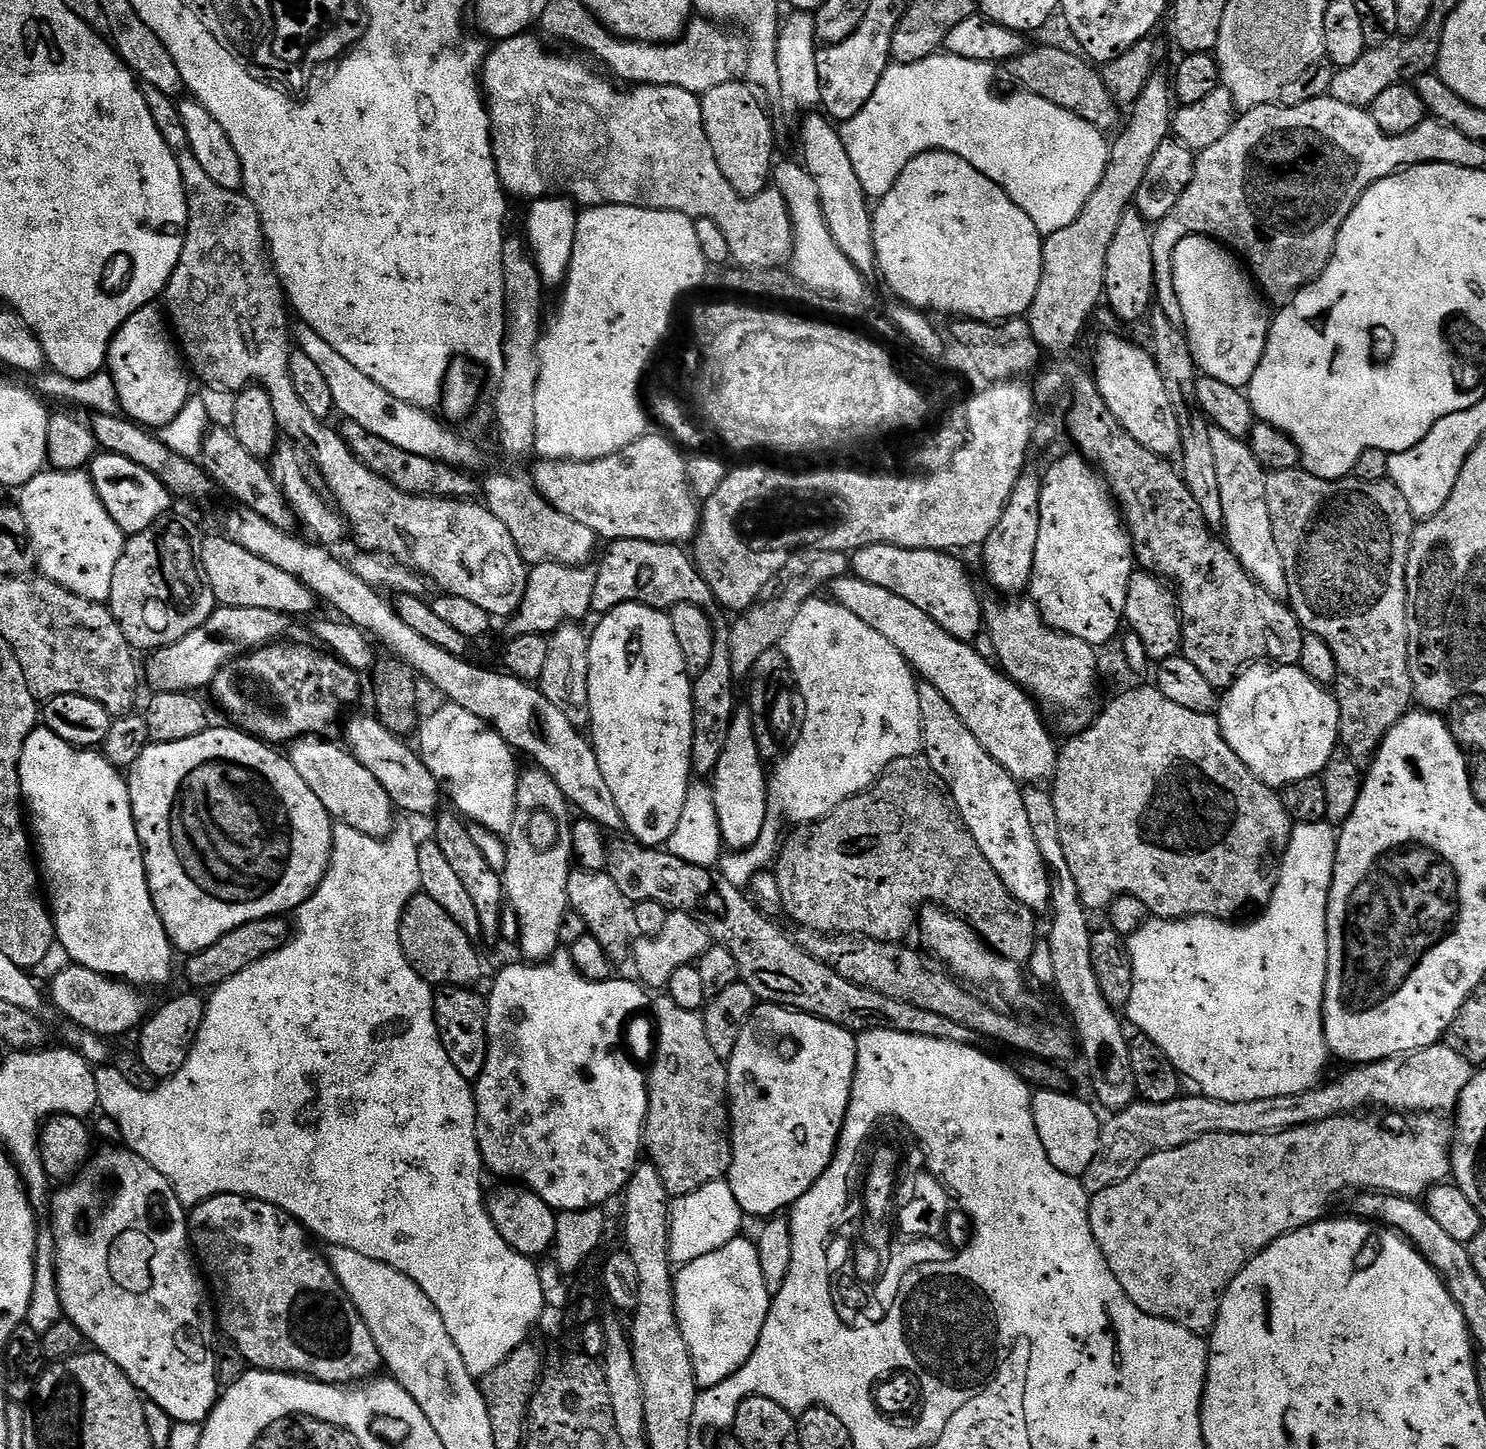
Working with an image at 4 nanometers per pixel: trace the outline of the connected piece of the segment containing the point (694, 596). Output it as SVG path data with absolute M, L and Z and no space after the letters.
M614 540L607 548L608 553L601 558L596 568L593 613L607 614L623 604L645 604L661 610L670 610L676 604L693 604L701 608L712 622L712 657L706 670L702 670L702 674L692 681L692 771L700 778L711 777L718 766L722 750L725 749L732 716L738 707L738 679L730 660L729 617L725 609L716 603L706 578L702 578L700 569L696 566L695 559L689 553L687 556L681 545Z

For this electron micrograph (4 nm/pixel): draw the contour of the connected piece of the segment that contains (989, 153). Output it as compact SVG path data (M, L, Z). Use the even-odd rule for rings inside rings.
M937 54L913 64L889 63L888 68L882 74L882 82L878 82L878 90L874 90L874 94L870 94L870 102L866 102L866 106L862 106L862 110L858 110L858 114L854 114L854 118L839 125L842 143L846 146L855 173L858 174L862 190L867 194L889 192L894 186L894 182L898 182L902 170L906 170L908 163L918 154L923 152L953 152L958 154L958 158L966 158L966 162L970 162L970 166L974 166L974 170L986 174L986 178L990 178L990 182L999 186L1012 199L1014 206L1018 206L1018 210L1023 210L1026 213L1026 218L1030 218L1030 222L1034 222L1041 237L1049 236L1066 226L1070 226L1070 222L1074 222L1074 218L1078 218L1078 214L1082 214L1082 206L1086 206L1086 202L1090 202L1090 194L1094 194L1094 190L1098 190L1098 184L1102 182L1102 178L1106 174L1110 151L1109 141L1107 139L1104 141L1105 133L1101 129L1082 118L1078 118L1070 110L1062 110L1062 106L1054 106L1054 102L1046 102L1046 98L1038 98L1033 92L1015 90L1016 92L1010 93L1008 97L999 96L992 89L996 84L996 72L997 69L993 65L947 54Z

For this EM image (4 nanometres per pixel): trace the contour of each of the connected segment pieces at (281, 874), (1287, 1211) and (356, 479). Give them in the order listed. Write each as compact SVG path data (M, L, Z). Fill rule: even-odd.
M236 726L228 728L208 727L202 734L194 734L194 738L185 738L182 742L166 742L153 744L149 742L146 750L138 757L132 767L127 769L128 793L130 806L136 823L136 833L144 851L144 865L148 875L148 885L154 906L162 918L162 926L166 930L168 939L177 953L191 954L201 952L218 938L230 934L238 926L246 926L246 922L261 920L267 916L283 917L285 914L295 913L296 909L306 903L318 890L322 878L328 873L328 866L332 863L332 830L334 821L332 815L318 802L318 794L306 786L306 782L294 770L283 751L273 745L249 736L247 732Z
M1421 1112L1419 1114L1388 1114L1385 1116L1388 1117L1386 1117L1381 1124L1376 1120L1371 1120L1371 1118L1368 1117L1368 1114L1349 1114L1346 1116L1335 1116L1334 1118L1328 1118L1322 1122L1314 1122L1313 1124L1307 1124L1306 1126L1300 1126L1289 1132L1275 1132L1274 1134L1206 1134L1194 1142L1186 1142L1186 1146L1178 1146L1174 1150L1162 1150L1161 1152L1156 1152L1150 1158L1146 1158L1146 1162L1142 1162L1142 1166L1138 1166L1138 1170L1134 1170L1134 1174L1130 1174L1130 1178L1126 1178L1126 1182L1118 1182L1118 1186L1109 1186L1107 1190L1095 1193L1095 1195L1093 1195L1088 1201L1090 1230L1098 1242L1098 1246L1102 1250L1106 1262L1110 1262L1110 1270L1114 1270L1114 1278L1118 1278L1118 1286L1122 1286L1122 1290L1126 1290L1130 1302L1134 1302L1134 1306L1138 1306L1138 1310L1142 1310L1154 1318L1162 1318L1163 1320L1174 1322L1178 1326L1186 1326L1186 1330L1190 1330L1191 1332L1208 1334L1211 1333L1213 1326L1216 1324L1220 1303L1226 1294L1226 1290L1230 1286L1230 1282L1234 1282L1234 1278L1238 1278L1240 1271L1242 1271L1259 1252L1266 1250L1266 1246L1270 1246L1278 1238L1282 1238L1291 1232L1296 1232L1299 1228L1305 1228L1306 1226L1315 1224L1317 1220L1325 1219L1325 1217L1329 1215L1328 1207L1330 1207L1344 1191L1352 1192L1351 1194L1383 1194L1385 1196L1410 1196L1413 1198L1420 1198L1431 1192L1437 1184L1445 1183L1452 1174L1452 1142L1454 1139L1453 1125L1451 1123L1443 1124L1443 1122L1440 1121L1443 1119L1441 1119L1439 1115L1431 1112Z
M144 84L143 90L146 106L150 106L150 118L154 118L154 126L158 126L158 134L162 134L166 146L170 146L170 150L176 155L188 203L188 230L184 234L184 249L178 258L174 274L168 279L162 300L168 303L167 319L174 329L175 339L182 349L185 361L195 375L196 372L200 375L199 383L234 393L249 386L259 386L266 390L266 394L270 394L270 402L274 402L274 418L281 433L293 445L306 452L308 448L307 455L310 460L312 455L311 463L314 468L316 463L315 471L318 476L320 471L319 479L330 493L336 507L340 509L340 514L350 529L350 536L356 539L357 549L394 557L402 566L424 577L425 581L432 583L433 580L440 587L441 593L467 598L470 602L482 606L482 610L486 610L493 618L515 616L526 594L530 568L525 564L522 554L518 554L510 538L510 530L506 530L506 526L502 526L502 522L494 518L491 510L483 503L472 500L449 500L447 496L411 496L398 490L390 482L386 482L386 478L367 468L353 454L350 446L346 446L339 431L335 427L331 428L331 423L314 418L310 409L298 399L298 394L294 394L294 382L290 382L290 358L294 351L294 336L290 331L290 324L288 328L290 305L284 295L280 278L272 266L258 210L243 191L222 190L222 186L218 186L218 182L213 182L206 170L202 170L198 158L194 158L194 150L190 150L190 141L182 127L177 101L162 94L158 86Z

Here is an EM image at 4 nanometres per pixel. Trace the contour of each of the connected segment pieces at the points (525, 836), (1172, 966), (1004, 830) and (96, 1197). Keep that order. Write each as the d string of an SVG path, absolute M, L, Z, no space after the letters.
M528 766L528 769L521 771L516 777L516 809L514 810L514 818L512 825L506 837L508 849L504 852L504 868L502 864L502 875L504 877L504 895L506 897L506 904L518 918L518 926L520 927L520 937L518 941L518 948L525 961L533 964L543 964L544 961L552 959L552 955L561 947L560 939L558 938L558 929L562 926L562 914L569 912L568 895L566 894L566 882L569 874L574 870L574 857L572 855L572 824L568 820L568 812L570 813L570 805L568 799L562 794L562 790L558 790L558 782L554 782L554 778L550 778L550 774L546 770L537 768L535 766Z
M1327 822L1318 824L1296 824L1292 829L1292 837L1280 867L1278 886L1274 890L1274 898L1251 922L1229 922L1215 920L1209 916L1188 916L1184 920L1162 920L1149 918L1133 936L1127 937L1128 956L1132 959L1134 970L1134 990L1130 994L1130 1002L1126 1009L1126 1020L1136 1027L1141 1036L1150 1038L1162 1049L1166 1058L1174 1062L1181 1077L1185 1081L1193 1080L1199 1091L1218 1102L1259 1102L1262 1098L1283 1098L1285 1094L1302 1094L1321 1083L1320 1075L1330 1061L1328 1043L1324 1033L1324 991L1326 990L1326 974L1328 973L1328 891L1334 878L1336 865L1337 829Z
M918 683L918 710L922 710L922 738L924 739L922 755L928 759L930 766L934 766L934 770L938 770L942 782L946 782L970 834L974 834L974 842L978 842L978 850L986 854L986 862L994 866L994 874L1002 878L1006 890L1010 890L1010 894L1018 902L1022 902L1022 906L1026 906L1031 912L1037 914L1047 913L1052 903L1052 874L1034 842L1034 830L1030 826L1030 817L1026 814L1026 806L1022 806L1021 785L1006 769L998 766L994 758L990 758L990 754L978 742L978 738L970 734L966 722L958 718L954 706L946 702L938 686Z
M127 1147L104 1148L93 1151L89 1161L76 1174L75 1178L63 1185L64 1188L52 1200L52 1216L56 1219L56 1273L58 1274L58 1294L62 1298L62 1306L67 1320L74 1322L78 1330L82 1330L85 1341L95 1351L103 1356L111 1358L119 1368L130 1378L133 1386L151 1403L162 1406L166 1414L170 1414L173 1422L194 1422L204 1424L212 1415L216 1406L218 1393L222 1385L216 1378L216 1350L214 1337L218 1332L218 1316L215 1311L204 1305L204 1288L206 1292L206 1280L194 1259L194 1253L190 1247L188 1235L188 1216L185 1205L181 1204L172 1188L171 1180L167 1180L150 1162L146 1162L138 1154L134 1154Z

